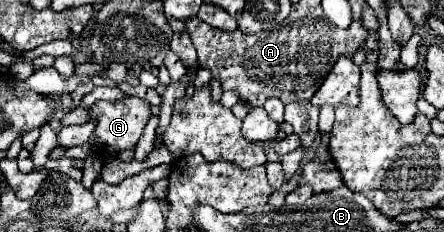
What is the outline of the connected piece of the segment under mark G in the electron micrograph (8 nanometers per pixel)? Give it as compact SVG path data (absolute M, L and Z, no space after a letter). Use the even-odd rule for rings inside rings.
M126 97L122 101L98 101L90 109L96 123L96 135L102 145L102 155L114 151L134 149L142 131L150 119L150 105L138 97Z

